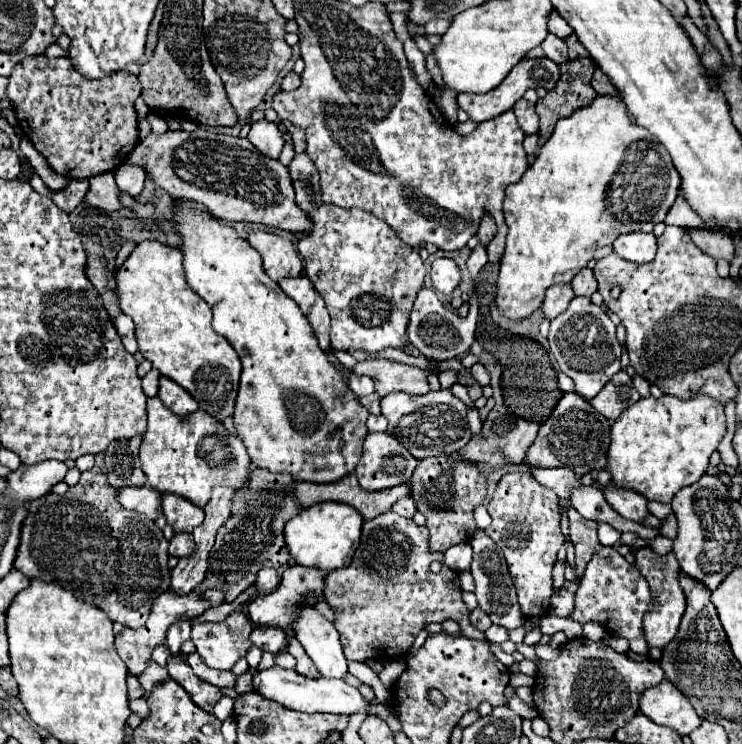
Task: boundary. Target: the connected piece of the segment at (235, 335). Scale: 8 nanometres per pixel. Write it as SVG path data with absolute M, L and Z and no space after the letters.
M174 202L174 228L178 232L178 236L182 238L182 244L180 244L180 250L184 254L184 274L186 274L186 280L188 280L188 286L200 296L204 298L204 302L212 308L212 314L214 314L214 320L212 320L212 328L216 334L224 336L232 348L236 350L236 354L240 356L240 362L242 362L242 378L240 378L240 390L238 390L238 398L236 398L236 410L234 410L234 426L238 430L238 436L242 438L246 450L248 450L248 456L250 456L250 462L258 468L266 468L270 472L288 472L292 476L296 476L298 480L304 480L304 482L318 482L318 484L324 484L324 482L336 482L340 478L344 478L346 474L354 472L360 456L362 456L362 442L368 434L368 428L366 428L366 418L370 416L368 410L364 406L360 406L360 402L356 400L356 396L352 394L352 390L346 386L346 382L342 380L342 374L328 362L326 354L320 350L318 342L316 342L316 336L312 334L312 326L308 326L308 320L304 318L304 314L300 312L300 308L292 302L292 298L288 298L280 286L268 278L268 274L264 272L262 268L262 258L260 254L244 240L236 234L234 228L226 226L226 222L218 220L218 218L212 218L208 214L208 210L204 210L202 206L192 206L192 202Z

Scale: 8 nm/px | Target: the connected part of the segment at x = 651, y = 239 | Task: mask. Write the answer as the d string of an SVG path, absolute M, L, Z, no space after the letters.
M646 232L622 234L614 242L614 252L636 264L652 262L652 258L656 254L656 236L652 232L650 234L646 234Z

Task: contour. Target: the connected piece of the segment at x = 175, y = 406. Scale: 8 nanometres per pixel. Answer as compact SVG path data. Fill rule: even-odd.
M160 376L160 390L158 390L160 400L178 416L182 414L192 414L194 410L198 410L196 400L190 398L186 394L186 390L182 386L178 386L176 382L172 382L170 378Z

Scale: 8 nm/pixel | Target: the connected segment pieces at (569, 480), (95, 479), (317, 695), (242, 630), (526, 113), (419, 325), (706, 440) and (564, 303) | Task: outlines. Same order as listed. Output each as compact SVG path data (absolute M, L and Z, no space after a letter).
M530 468L532 476L546 488L554 490L562 500L570 496L570 490L580 484L576 474L568 468Z
M94 466L86 470L76 486L64 496L50 492L48 496L30 504L30 514L22 526L22 542L14 568L28 578L42 578L44 582L58 582L66 590L74 590L82 600L94 602L102 608L112 622L120 622L128 628L140 628L148 620L152 602L170 588L168 568L168 542L154 520L124 510L116 498L116 488L108 484L106 474Z
M272 666L268 670L260 670L254 674L254 690L270 698L272 702L280 702L284 708L306 712L306 714L318 714L318 712L328 712L328 714L356 714L360 710L368 710L370 704L362 698L362 694L348 686L344 680L330 680L330 678L304 678L296 670L284 670L280 666Z
M238 606L222 622L196 622L192 626L190 640L196 652L216 670L232 670L232 666L244 658L252 646L250 632L254 630L244 608Z
M520 98L512 110L514 110L514 114L518 118L518 126L524 134L538 134L538 114L534 112L534 104Z
M424 288L418 292L414 306L412 306L412 314L410 314L410 324L408 324L408 340L410 344L420 350L422 356L436 360L436 362L444 362L456 356L462 356L464 352L468 352L468 348L474 342L474 330L476 330L476 314L468 314L468 318L460 318L454 312L450 312L432 290Z
M696 392L692 398L682 400L676 396L662 394L660 398L648 396L640 398L636 404L628 406L620 418L612 424L612 442L608 448L608 470L612 472L612 482L620 488L630 488L642 494L646 500L670 504L674 494L694 484L708 468L708 458L716 450L718 442L726 434L726 420L724 420L724 406L716 404L714 398Z
M556 284L556 286L550 286L546 290L546 298L544 298L544 304L542 304L542 310L544 310L544 316L548 320L556 318L560 312L564 312L568 308L568 304L572 302L574 298L574 290L570 284Z

